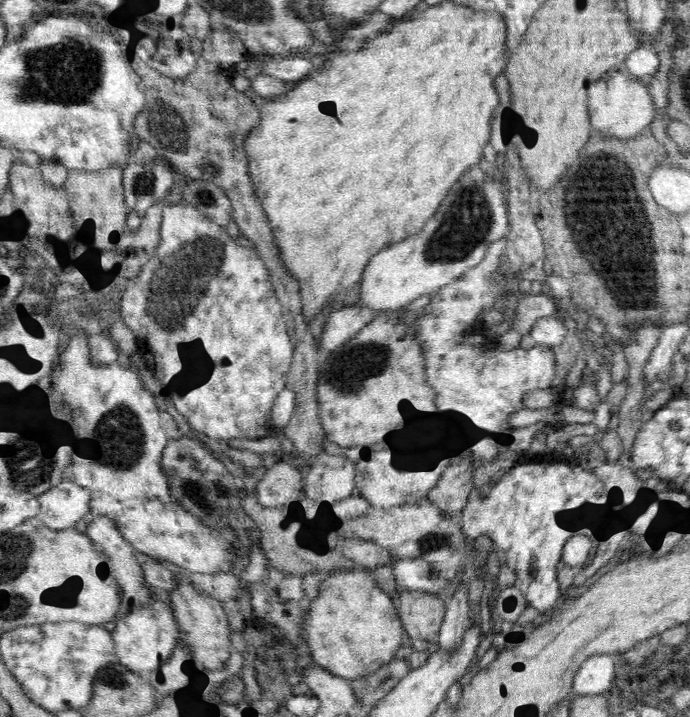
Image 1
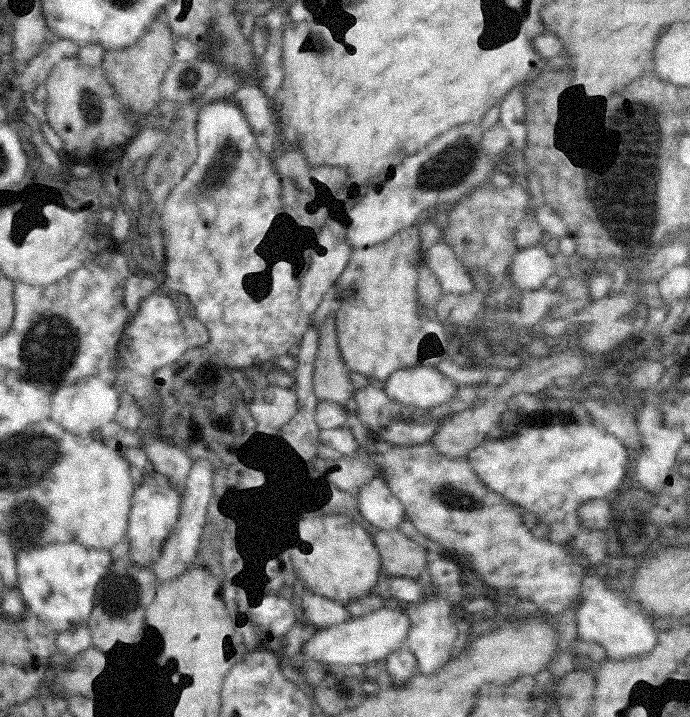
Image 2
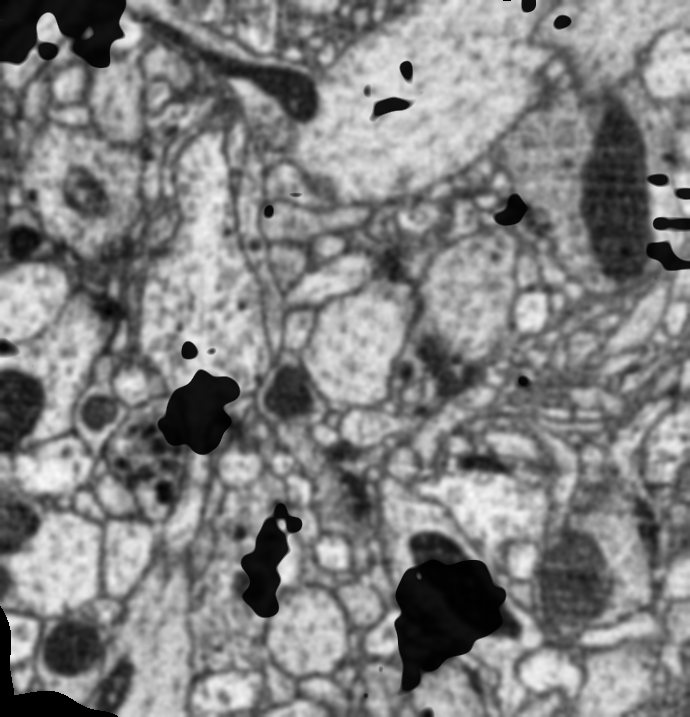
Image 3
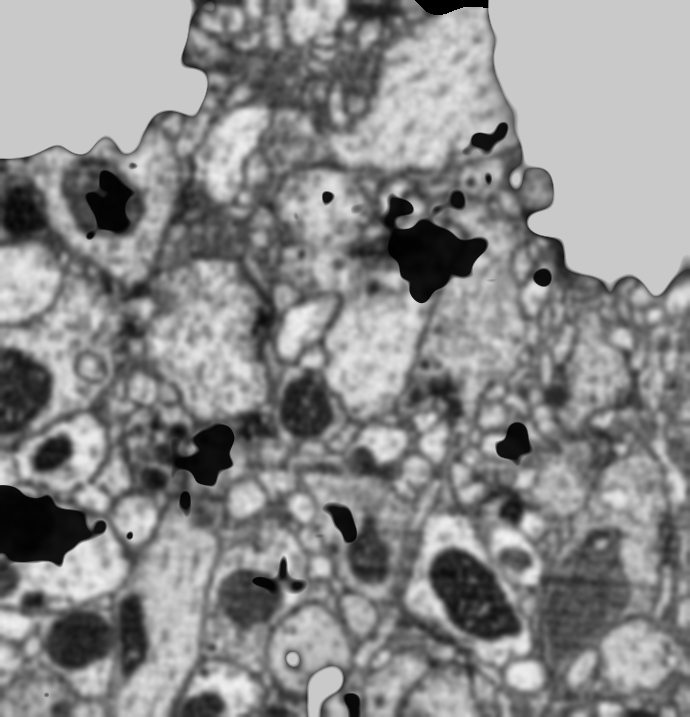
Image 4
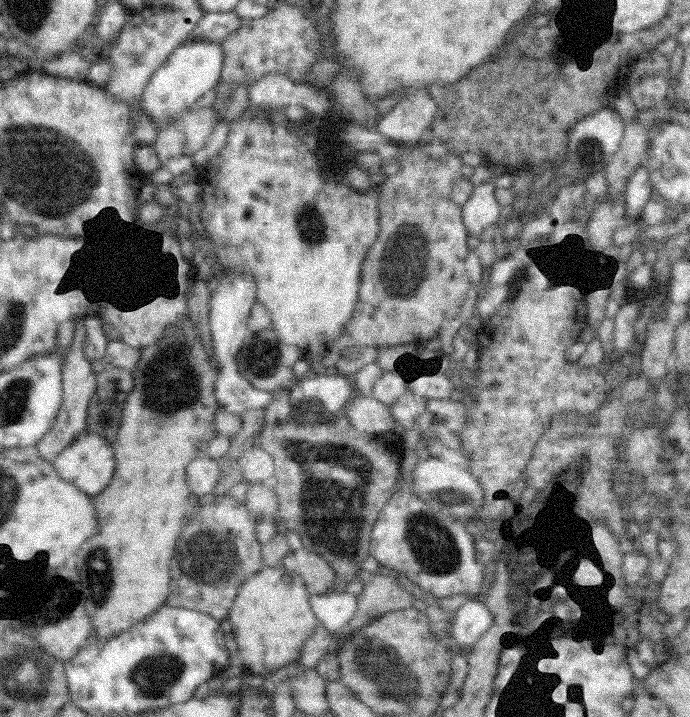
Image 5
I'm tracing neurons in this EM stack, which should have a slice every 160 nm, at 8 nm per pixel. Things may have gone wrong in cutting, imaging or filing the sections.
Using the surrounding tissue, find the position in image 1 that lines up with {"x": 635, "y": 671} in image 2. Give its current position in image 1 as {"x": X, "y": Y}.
{"x": 589, "y": 700}

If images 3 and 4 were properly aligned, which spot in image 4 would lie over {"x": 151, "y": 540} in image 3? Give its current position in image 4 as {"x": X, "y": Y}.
{"x": 158, "y": 541}

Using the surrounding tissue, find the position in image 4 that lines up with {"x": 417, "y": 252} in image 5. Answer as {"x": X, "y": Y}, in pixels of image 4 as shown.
{"x": 474, "y": 310}

